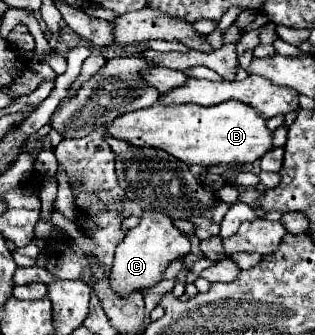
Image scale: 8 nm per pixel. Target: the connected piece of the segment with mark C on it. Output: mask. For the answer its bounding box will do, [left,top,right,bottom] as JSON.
[109,211,191,297]

